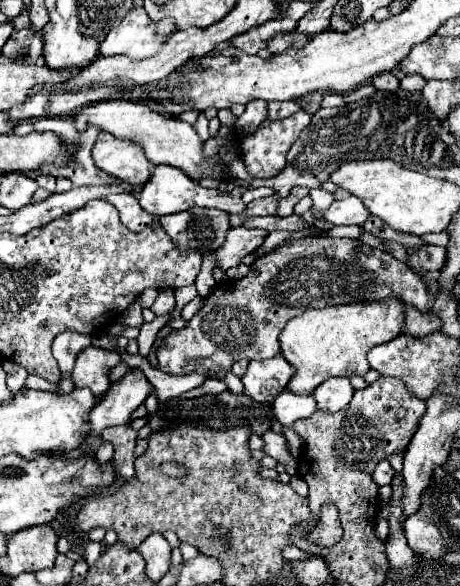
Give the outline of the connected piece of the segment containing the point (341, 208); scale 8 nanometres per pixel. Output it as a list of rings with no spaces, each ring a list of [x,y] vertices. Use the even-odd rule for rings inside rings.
[[[349,196],[345,200],[335,200],[329,210],[323,212],[323,220],[343,226],[343,224],[355,224],[361,226],[371,216],[371,212],[363,206],[363,202],[357,196]]]

